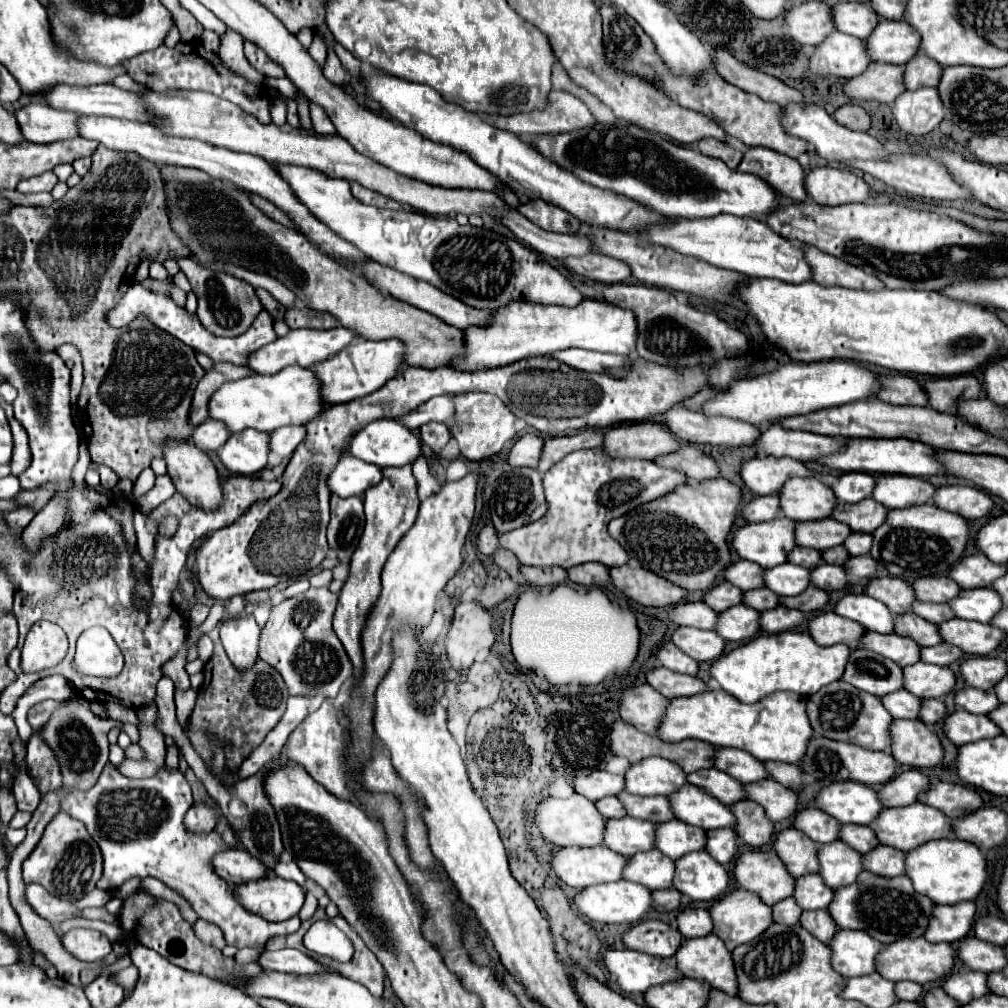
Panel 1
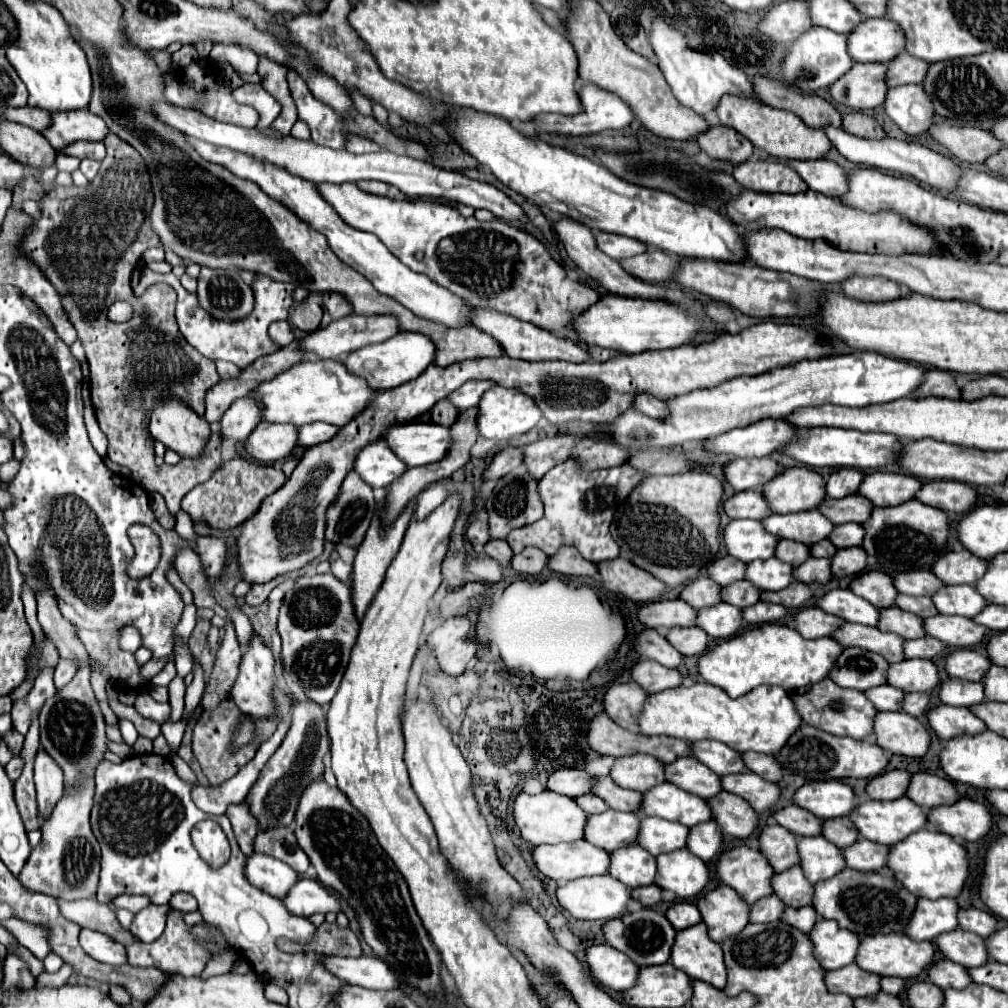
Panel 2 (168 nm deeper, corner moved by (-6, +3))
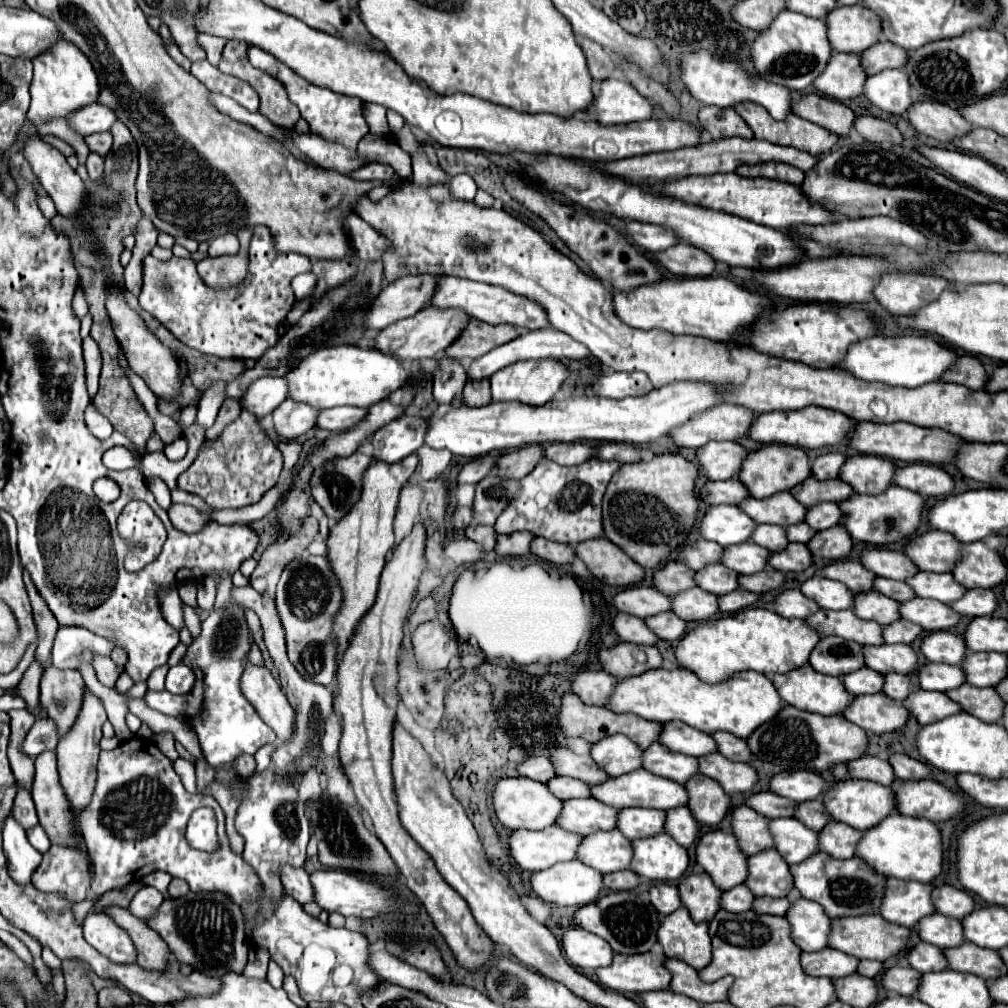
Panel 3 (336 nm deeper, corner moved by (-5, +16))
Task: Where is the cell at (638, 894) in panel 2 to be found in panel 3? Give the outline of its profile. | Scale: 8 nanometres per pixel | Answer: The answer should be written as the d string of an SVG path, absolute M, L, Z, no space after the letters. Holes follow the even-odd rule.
M622 870L622 872L612 872L612 874L606 874L604 876L606 880L606 886L610 890L632 890L640 884L640 878L634 870Z

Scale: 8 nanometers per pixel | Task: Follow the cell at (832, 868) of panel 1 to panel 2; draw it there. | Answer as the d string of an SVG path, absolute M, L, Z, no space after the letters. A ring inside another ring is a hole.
M797 837L799 849L799 867L807 881L817 883L833 877L841 869L845 869L845 861L841 849L829 843L825 837Z

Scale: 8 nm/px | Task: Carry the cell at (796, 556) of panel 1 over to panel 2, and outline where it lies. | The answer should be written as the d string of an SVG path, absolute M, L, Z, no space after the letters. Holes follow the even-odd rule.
M779 539L779 549L775 549L775 557L781 561L787 561L789 565L799 567L809 555L809 547L803 543L795 543L789 539Z

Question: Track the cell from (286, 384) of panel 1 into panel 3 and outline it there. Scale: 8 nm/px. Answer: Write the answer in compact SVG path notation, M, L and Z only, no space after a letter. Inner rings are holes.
M342 344L332 348L318 348L316 352L302 358L300 366L292 368L284 378L288 382L288 398L294 402L302 402L318 410L334 406L368 408L370 404L376 404L376 400L384 400L390 392L404 386L408 372L398 358L386 356L378 350L364 350L352 344Z

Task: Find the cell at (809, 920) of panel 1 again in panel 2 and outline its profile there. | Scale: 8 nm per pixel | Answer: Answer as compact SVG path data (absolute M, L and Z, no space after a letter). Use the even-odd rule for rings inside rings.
M811 905L797 907L797 909L787 907L783 911L781 921L785 921L787 925L795 925L795 929L801 929L803 933L809 933L813 929L815 921L817 921L817 913L815 913L815 909Z

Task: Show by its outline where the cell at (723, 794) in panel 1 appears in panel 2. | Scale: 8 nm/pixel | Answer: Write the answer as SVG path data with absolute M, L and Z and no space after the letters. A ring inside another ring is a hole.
M679 757L679 761L665 765L665 777L667 783L673 783L679 789L703 799L715 797L721 791L719 777L693 757Z

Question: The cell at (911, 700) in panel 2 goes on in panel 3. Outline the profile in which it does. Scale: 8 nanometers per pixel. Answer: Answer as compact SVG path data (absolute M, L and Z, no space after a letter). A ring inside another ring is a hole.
M886 674L886 684L884 684L884 694L898 700L898 702L904 702L910 694L910 676L904 676L904 674Z

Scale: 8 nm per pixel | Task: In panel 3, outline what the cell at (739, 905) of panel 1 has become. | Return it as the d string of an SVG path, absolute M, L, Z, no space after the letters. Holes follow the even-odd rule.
M706 872L684 876L678 884L678 890L694 922L710 922L722 908L722 890Z

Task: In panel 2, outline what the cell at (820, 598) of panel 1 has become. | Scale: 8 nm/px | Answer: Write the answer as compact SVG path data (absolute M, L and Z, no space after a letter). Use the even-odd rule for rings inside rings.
M795 581L795 585L789 585L787 589L781 589L781 591L763 591L761 601L785 605L787 609L799 609L811 599L811 595L813 593L809 585Z

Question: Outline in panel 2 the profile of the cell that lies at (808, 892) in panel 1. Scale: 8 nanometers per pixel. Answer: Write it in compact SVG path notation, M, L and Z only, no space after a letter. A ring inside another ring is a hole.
M793 865L783 873L775 873L775 877L771 879L771 889L787 907L811 905L813 885L805 879L799 865Z

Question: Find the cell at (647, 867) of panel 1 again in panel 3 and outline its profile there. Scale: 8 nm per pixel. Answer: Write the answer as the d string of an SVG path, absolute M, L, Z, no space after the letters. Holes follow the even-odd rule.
M616 830L594 832L586 836L582 840L582 848L578 848L578 860L604 874L628 870L632 858L632 840Z

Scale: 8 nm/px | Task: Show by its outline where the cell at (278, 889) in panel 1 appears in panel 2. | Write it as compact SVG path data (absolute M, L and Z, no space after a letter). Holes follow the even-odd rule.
M299 879L289 891L289 895L283 899L283 903L293 915L301 917L311 917L313 913L327 915L331 911L333 913L341 911L337 895L313 879Z

